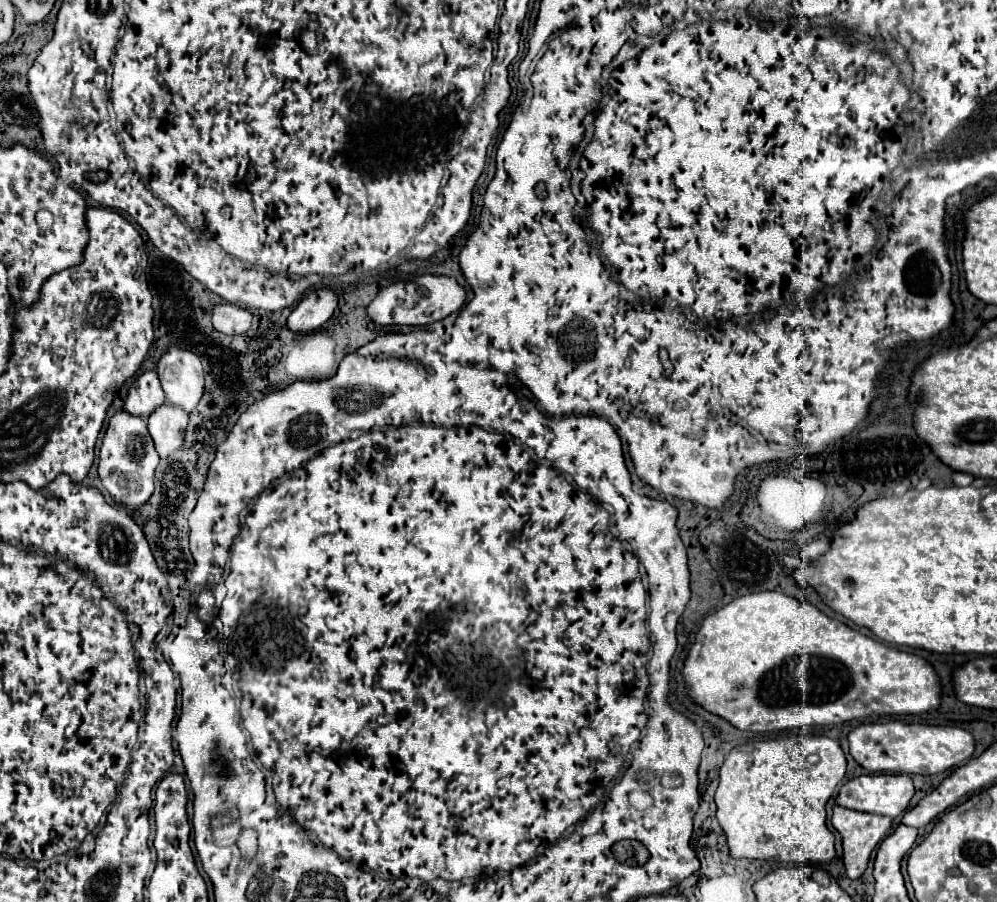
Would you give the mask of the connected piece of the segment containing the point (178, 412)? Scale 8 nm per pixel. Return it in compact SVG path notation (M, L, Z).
M161 404L157 410L153 410L147 418L149 432L153 436L155 448L161 458L171 456L175 450L181 448L183 438L185 438L185 428L187 428L187 418L189 414L175 406L175 404Z

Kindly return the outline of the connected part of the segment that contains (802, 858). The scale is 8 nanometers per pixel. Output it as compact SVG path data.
M802 735L791 736L791 738L777 738L777 740L754 741L733 748L723 766L719 768L719 786L715 790L715 806L717 806L717 822L721 826L721 830L727 836L727 846L729 846L729 854L731 858L749 858L749 860L779 860L785 864L813 864L815 862L829 862L835 858L835 846L833 846L833 834L829 832L825 820L827 820L827 812L825 812L825 804L831 798L831 794L835 792L837 784L843 780L845 776L845 754L839 746L837 740L827 738L825 735Z

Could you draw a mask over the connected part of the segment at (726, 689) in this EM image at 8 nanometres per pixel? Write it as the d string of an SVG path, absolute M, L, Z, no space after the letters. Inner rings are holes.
M781 592L747 594L709 614L681 676L697 706L751 732L841 724L873 714L921 714L935 710L941 698L939 680L923 658L867 638Z

